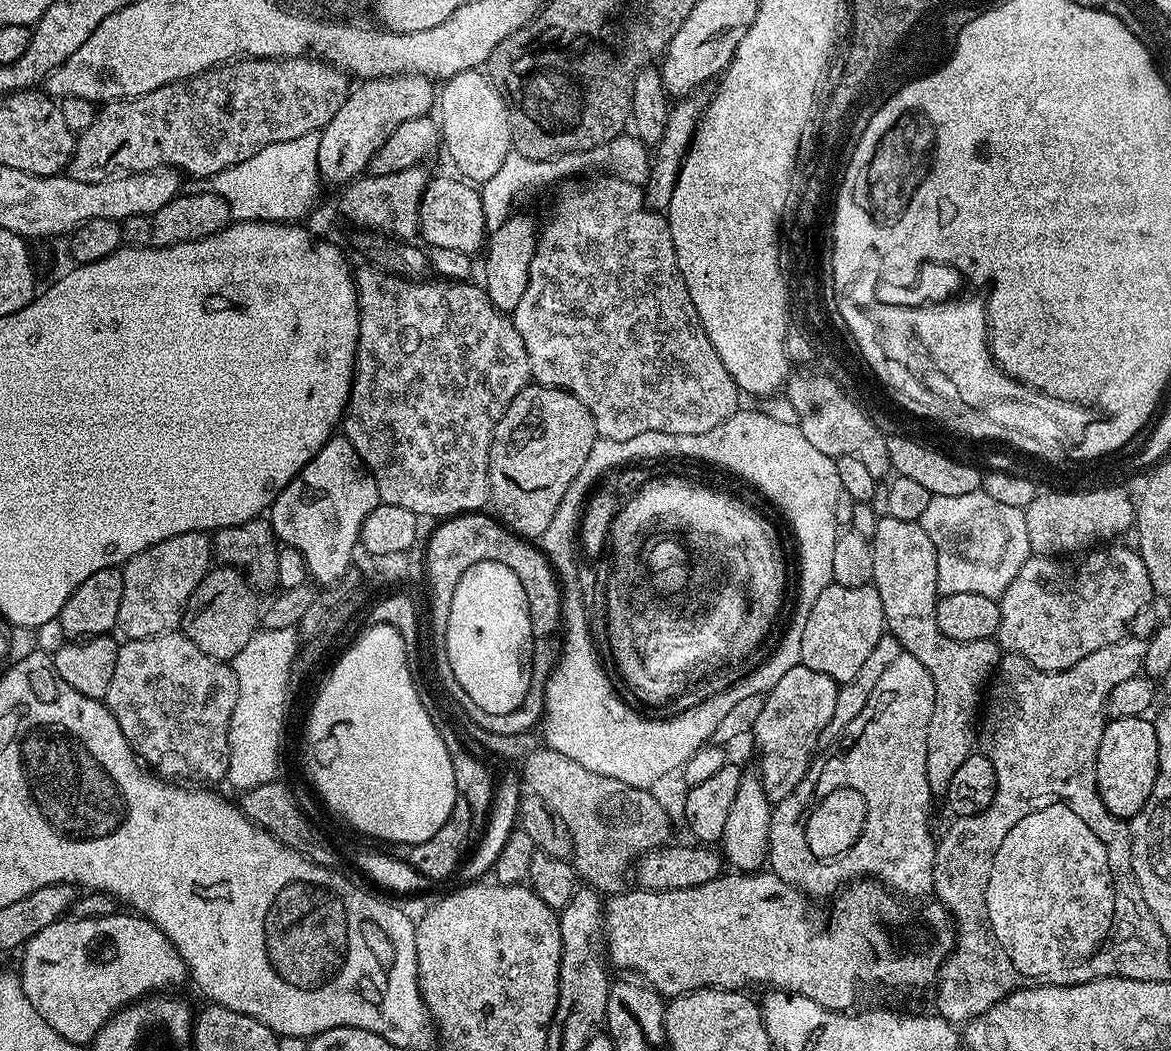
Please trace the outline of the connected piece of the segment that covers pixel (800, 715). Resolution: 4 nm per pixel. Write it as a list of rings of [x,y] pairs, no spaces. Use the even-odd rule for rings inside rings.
[[[805,664],[794,666],[764,696],[762,712],[750,733],[750,740],[760,751],[758,775],[766,798],[773,802],[786,798],[802,782],[808,767],[817,755],[818,734],[826,730],[826,722],[833,717],[838,685],[826,674],[810,670]]]

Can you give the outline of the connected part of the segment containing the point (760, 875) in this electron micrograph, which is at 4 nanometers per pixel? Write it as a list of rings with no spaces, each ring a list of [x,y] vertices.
[[[761,870],[758,872],[753,872],[751,874],[731,874],[732,876],[728,876],[728,874],[721,874],[718,878],[714,878],[710,882],[706,882],[702,886],[690,886],[686,890],[670,890],[669,892],[649,892],[647,890],[635,890],[636,892],[631,892],[631,890],[625,890],[619,894],[613,895],[611,897],[612,901],[607,901],[604,904],[604,940],[606,941],[606,956],[610,961],[611,967],[613,969],[616,968],[625,968],[625,973],[628,974],[640,974],[636,972],[644,972],[643,979],[647,981],[647,983],[652,985],[653,990],[655,992],[660,993],[661,996],[665,998],[671,998],[673,996],[685,996],[687,992],[693,992],[694,990],[698,990],[699,988],[731,988],[733,990],[744,990],[747,989],[747,984],[768,984],[769,989],[778,991],[778,992],[797,992],[800,996],[805,996],[806,998],[810,998],[814,1002],[818,1002],[818,1006],[822,1006],[823,1008],[829,1008],[832,1012],[844,1012],[845,1010],[851,1009],[848,1008],[852,1003],[856,1000],[856,987],[859,986],[860,983],[864,984],[885,984],[888,988],[928,988],[931,989],[933,985],[937,983],[940,967],[944,964],[944,959],[949,956],[950,953],[953,952],[956,946],[956,925],[952,919],[952,916],[944,909],[944,905],[939,902],[931,902],[932,904],[924,904],[920,908],[920,912],[915,912],[912,908],[907,908],[905,901],[901,899],[897,893],[887,889],[883,884],[871,879],[871,878],[861,878],[843,888],[840,889],[839,892],[835,893],[831,897],[830,903],[832,903],[832,909],[828,912],[828,924],[824,921],[824,916],[820,912],[815,912],[814,909],[808,908],[809,901],[806,899],[803,892],[800,889],[795,888],[794,885],[788,884],[782,878],[778,878],[771,870]]]

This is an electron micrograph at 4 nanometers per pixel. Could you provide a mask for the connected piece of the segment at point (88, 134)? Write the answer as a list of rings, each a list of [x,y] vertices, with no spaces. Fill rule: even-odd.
[[[291,56],[285,60],[257,60],[255,58],[237,58],[229,63],[219,65],[203,72],[197,76],[189,76],[187,80],[179,80],[173,84],[162,86],[145,96],[138,96],[134,100],[114,100],[105,103],[96,113],[96,121],[87,128],[85,132],[79,133],[76,138],[76,149],[72,155],[66,172],[78,182],[102,182],[106,179],[106,174],[127,174],[129,172],[149,172],[155,168],[174,168],[179,170],[185,177],[205,176],[211,178],[217,176],[222,170],[230,166],[238,166],[238,162],[246,162],[258,150],[270,146],[274,142],[290,142],[290,138],[302,138],[302,134],[319,132],[327,126],[330,118],[338,114],[342,102],[350,91],[350,80],[345,73],[338,68],[333,68],[331,64],[315,59],[311,56]]]

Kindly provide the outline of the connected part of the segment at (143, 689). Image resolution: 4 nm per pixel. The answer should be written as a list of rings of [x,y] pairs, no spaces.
[[[180,630],[167,632],[161,636],[142,638],[141,640],[125,639],[120,644],[120,649],[118,650],[118,662],[114,662],[114,678],[110,678],[110,686],[108,687],[108,695],[106,697],[109,710],[114,714],[122,734],[127,738],[129,746],[135,750],[137,757],[149,769],[159,773],[163,779],[169,782],[187,782],[192,786],[216,786],[219,780],[223,781],[227,777],[228,727],[230,726],[230,718],[234,714],[234,706],[237,702],[238,682],[236,681],[235,672],[232,671],[231,663],[215,660],[206,654],[202,654],[202,650],[198,650],[198,646],[194,646],[194,642],[190,642],[190,638],[185,636],[183,631]]]

